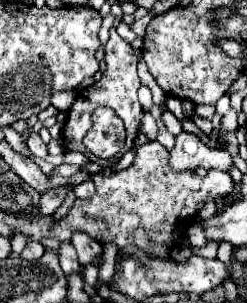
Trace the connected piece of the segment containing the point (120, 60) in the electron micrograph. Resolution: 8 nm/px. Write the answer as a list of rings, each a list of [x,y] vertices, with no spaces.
[[[111,28],[109,34],[111,34],[111,36],[109,36],[109,42],[105,44],[105,64],[107,64],[107,68],[105,68],[105,72],[103,72],[103,78],[97,80],[95,84],[91,84],[89,88],[77,92],[77,100],[75,100],[75,104],[69,108],[67,122],[65,122],[65,126],[63,126],[63,148],[65,148],[65,150],[79,150],[79,152],[87,154],[89,158],[91,158],[91,154],[89,154],[89,152],[85,150],[85,146],[83,146],[83,136],[87,134],[89,118],[91,118],[91,114],[93,114],[95,108],[99,108],[99,106],[109,106],[109,108],[113,108],[113,110],[119,114],[119,118],[123,118],[123,122],[125,122],[127,140],[125,140],[123,150],[119,152],[117,158],[121,158],[127,150],[131,150],[133,138],[135,138],[135,134],[139,132],[139,122],[141,122],[141,114],[143,114],[141,104],[139,104],[139,100],[137,100],[137,90],[139,90],[139,86],[141,86],[139,76],[137,76],[137,56],[133,54],[131,44],[127,44],[127,42],[115,32],[115,28]]]

